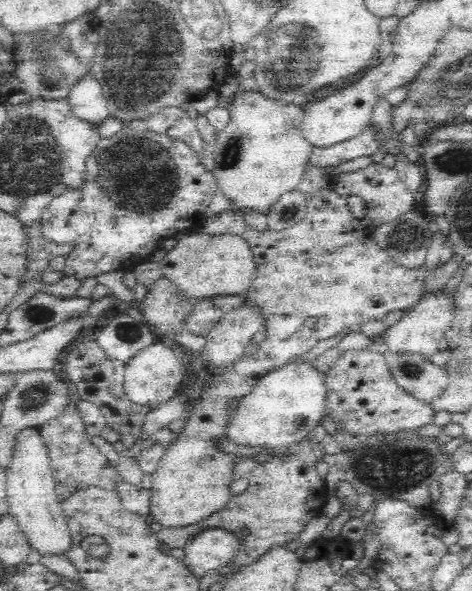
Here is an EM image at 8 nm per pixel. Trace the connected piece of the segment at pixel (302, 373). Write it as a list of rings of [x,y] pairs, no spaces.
[[[295,360],[287,365],[267,372],[253,386],[253,389],[242,395],[235,402],[232,414],[224,425],[227,441],[235,447],[247,447],[247,449],[264,449],[269,452],[283,451],[291,445],[300,443],[309,436],[313,427],[321,421],[322,411],[325,409],[325,385],[324,376],[303,360]]]

